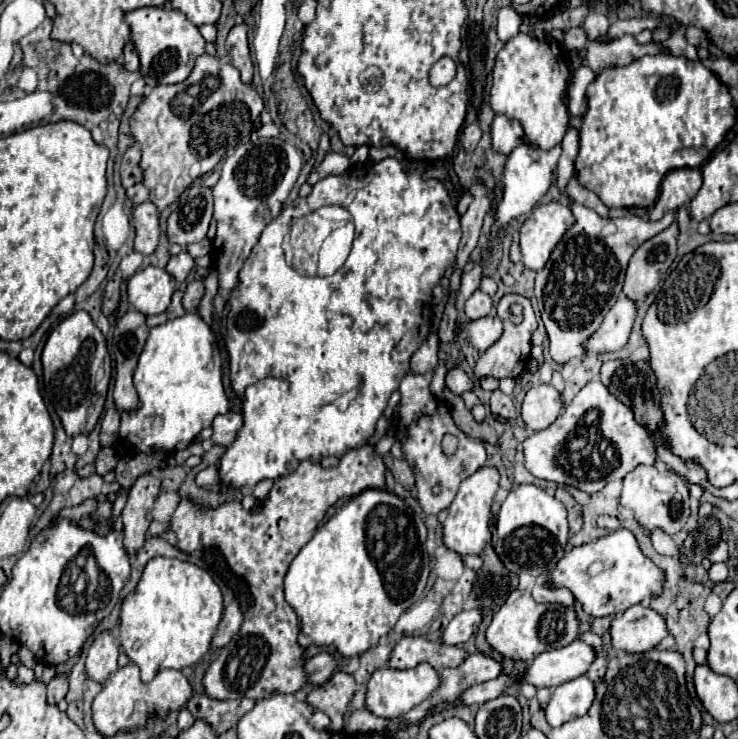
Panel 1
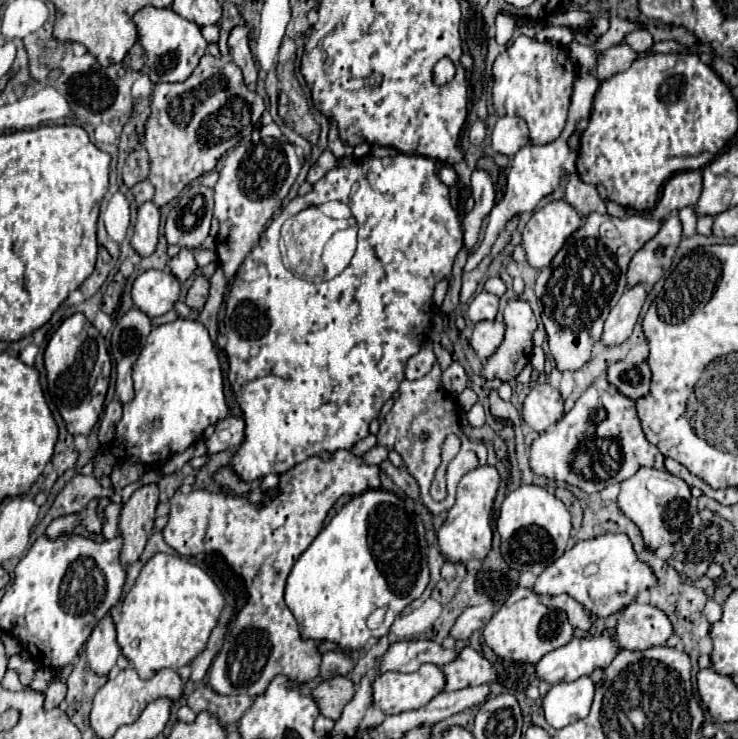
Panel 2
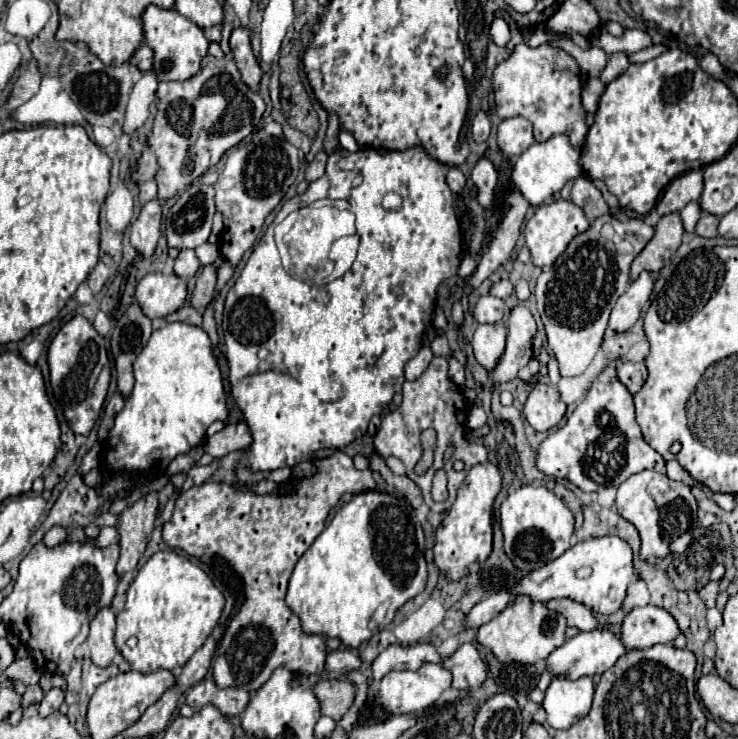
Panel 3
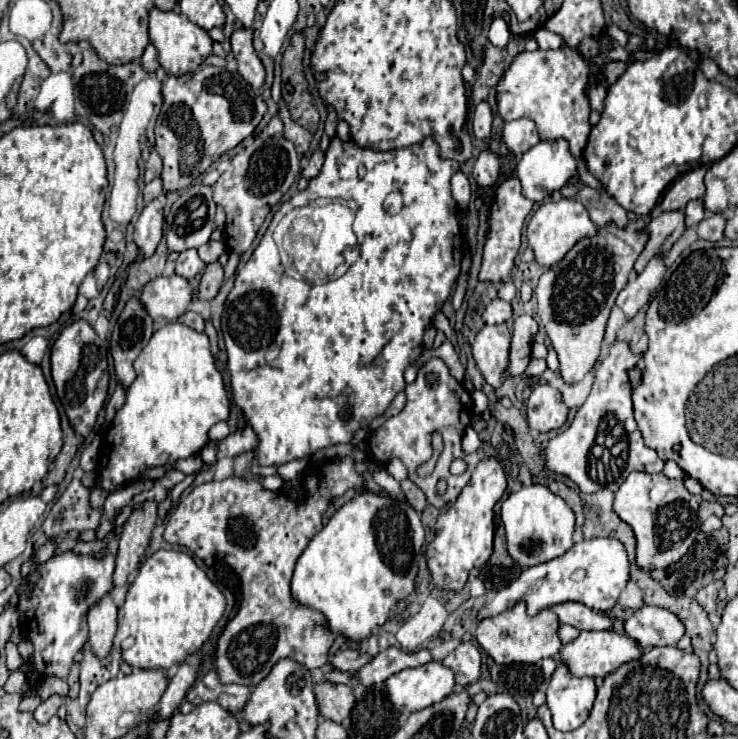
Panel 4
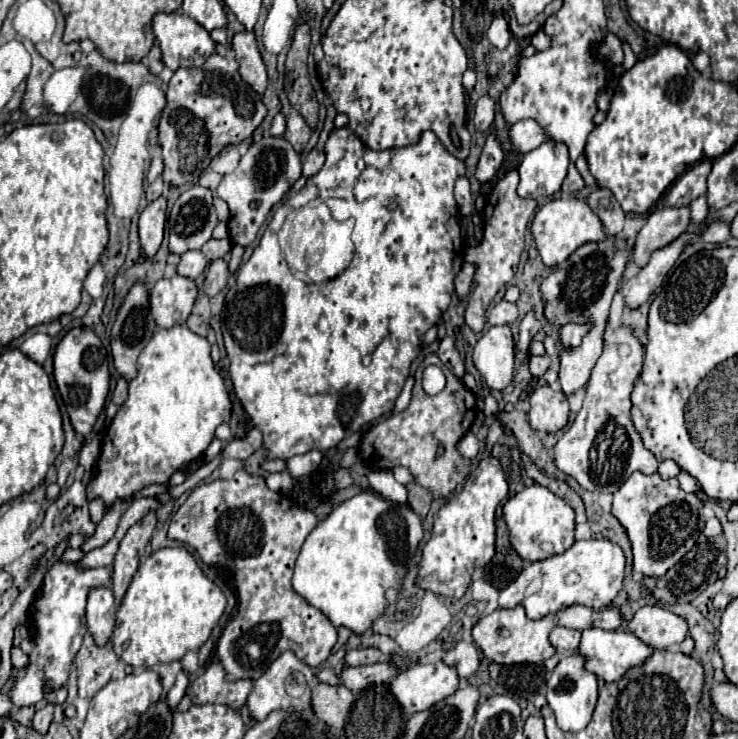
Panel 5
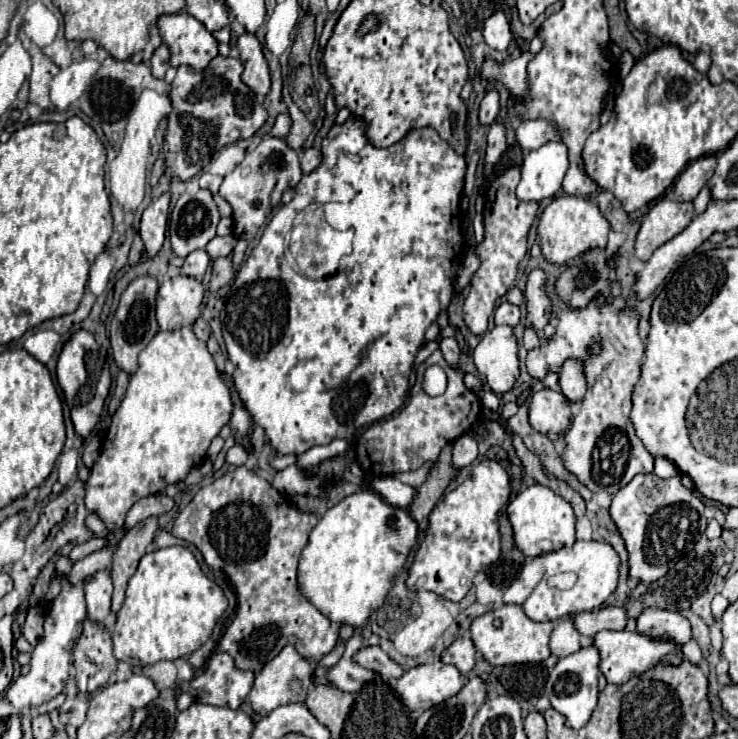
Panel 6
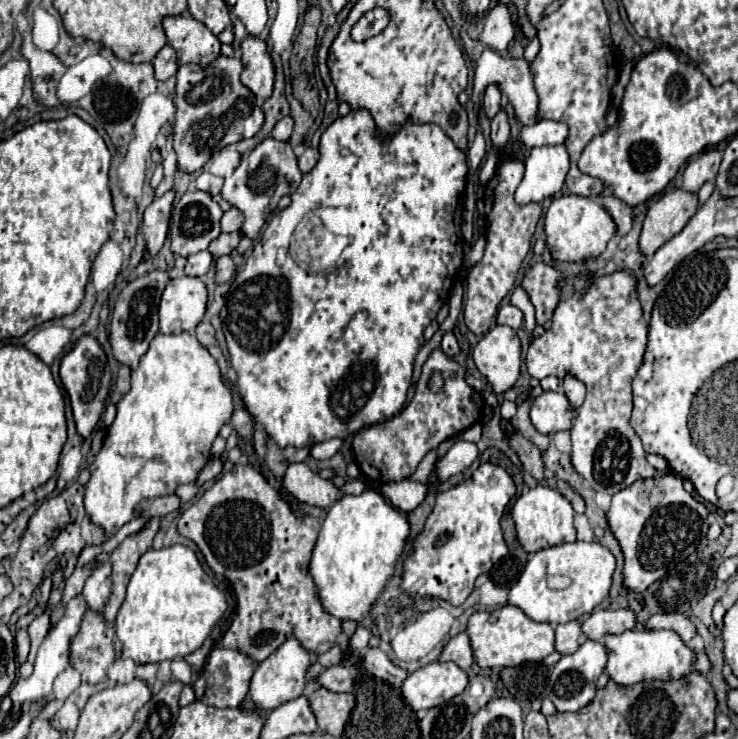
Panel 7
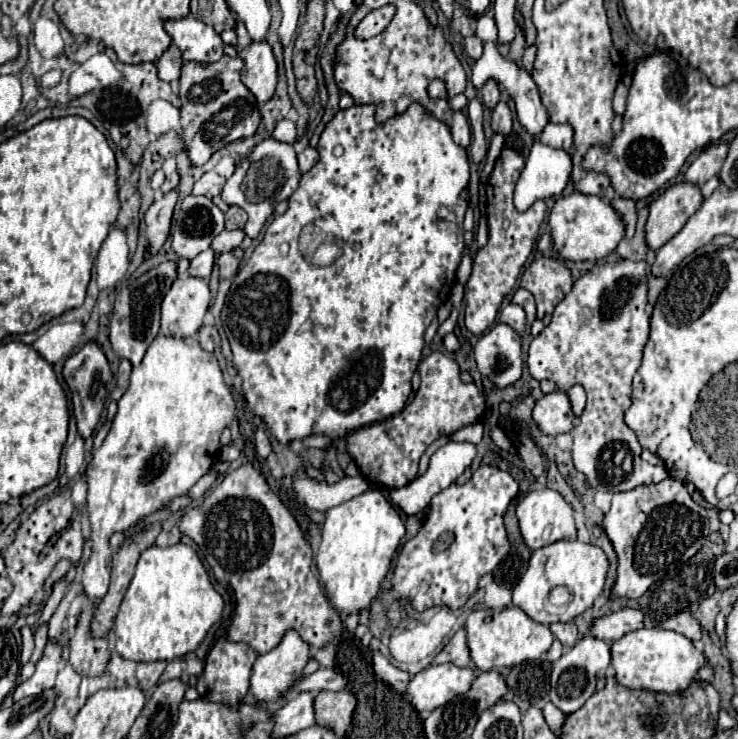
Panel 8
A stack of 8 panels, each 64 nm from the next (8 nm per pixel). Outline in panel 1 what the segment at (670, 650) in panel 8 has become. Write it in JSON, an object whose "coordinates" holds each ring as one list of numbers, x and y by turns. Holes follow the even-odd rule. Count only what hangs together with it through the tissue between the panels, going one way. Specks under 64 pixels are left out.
{"coordinates":[[574,640,564,648,538,654,532,664,528,664,520,682,532,684,536,688,556,688,586,674,594,658,594,648,582,640]]}

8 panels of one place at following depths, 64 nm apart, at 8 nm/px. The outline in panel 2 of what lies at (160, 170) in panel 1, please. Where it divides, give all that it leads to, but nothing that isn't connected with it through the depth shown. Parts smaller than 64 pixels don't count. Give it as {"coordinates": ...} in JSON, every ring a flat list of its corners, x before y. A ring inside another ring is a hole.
{"coordinates":[[204,54,196,70,184,82,156,84,152,90,150,116,140,138,150,160,148,180,154,186,152,202,162,208,192,180,214,170,224,152,254,130,262,112,264,100,246,88,240,68,212,54]]}

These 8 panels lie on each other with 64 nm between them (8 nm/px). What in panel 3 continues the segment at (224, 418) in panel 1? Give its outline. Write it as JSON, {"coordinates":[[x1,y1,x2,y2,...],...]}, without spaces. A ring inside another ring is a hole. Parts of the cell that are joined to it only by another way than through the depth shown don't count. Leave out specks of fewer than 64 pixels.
{"coordinates":[[244,422,226,424,220,432,206,438,204,450,214,458,222,458,224,454,234,452,234,450,246,450,250,442,252,442,252,436]]}

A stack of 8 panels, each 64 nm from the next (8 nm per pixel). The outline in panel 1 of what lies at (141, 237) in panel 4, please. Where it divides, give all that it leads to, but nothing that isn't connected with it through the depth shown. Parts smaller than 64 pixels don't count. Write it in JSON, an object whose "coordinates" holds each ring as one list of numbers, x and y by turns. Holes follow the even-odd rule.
{"coordinates":[[144,202,144,204,134,206,132,224,134,224,134,230,136,230,134,250,144,254,144,256,152,254,158,246,158,236,160,236,156,206,152,202]]}

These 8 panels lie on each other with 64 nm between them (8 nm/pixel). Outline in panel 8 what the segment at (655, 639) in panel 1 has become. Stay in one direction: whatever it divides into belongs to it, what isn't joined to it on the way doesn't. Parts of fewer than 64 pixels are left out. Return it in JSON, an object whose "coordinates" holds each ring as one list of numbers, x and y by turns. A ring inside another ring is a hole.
{"coordinates":[[680,612,672,618,666,618,658,624,660,628,668,628,668,630,674,630,674,632,680,632,684,634,688,640,700,640,702,638,702,630,700,630,700,622,688,614,688,612]]}

